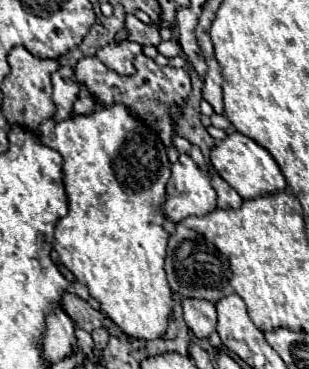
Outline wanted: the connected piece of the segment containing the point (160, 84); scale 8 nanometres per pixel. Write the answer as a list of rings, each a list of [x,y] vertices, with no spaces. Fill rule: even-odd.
[[[142,53],[136,55],[134,65],[136,65],[136,73],[130,77],[124,77],[124,75],[110,71],[100,59],[86,57],[86,59],[78,61],[78,65],[74,67],[74,73],[76,73],[78,81],[84,81],[88,91],[94,97],[98,97],[104,105],[112,105],[112,103],[126,105],[132,113],[138,113],[138,117],[142,117],[146,121],[146,125],[150,125],[150,129],[154,129],[162,137],[164,145],[170,145],[174,123],[172,123],[172,117],[168,115],[168,109],[170,109],[170,105],[180,105],[188,97],[190,75],[186,69],[174,69],[170,65],[160,67]]]

